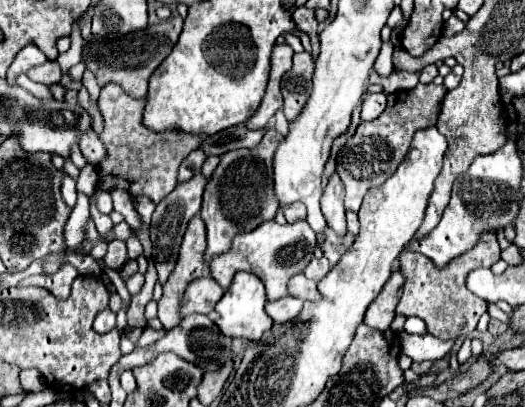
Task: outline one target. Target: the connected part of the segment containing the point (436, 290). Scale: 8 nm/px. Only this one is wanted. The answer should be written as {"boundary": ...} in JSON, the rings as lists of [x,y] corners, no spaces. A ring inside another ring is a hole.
{"boundary":[[[496,231],[484,233],[482,241],[470,251],[464,253],[464,257],[458,257],[458,261],[450,261],[446,269],[434,269],[434,263],[414,251],[404,249],[400,253],[400,273],[404,275],[404,295],[396,307],[396,315],[410,317],[416,315],[420,317],[428,333],[448,341],[448,339],[458,339],[458,337],[468,337],[480,319],[482,313],[486,313],[486,301],[470,293],[466,287],[466,277],[470,271],[480,269],[480,267],[490,267],[500,259],[500,245],[496,241]]]}

